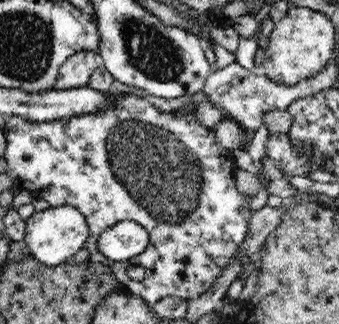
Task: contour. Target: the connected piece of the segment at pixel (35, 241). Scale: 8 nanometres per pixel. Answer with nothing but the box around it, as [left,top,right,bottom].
[24,206,88,266]

